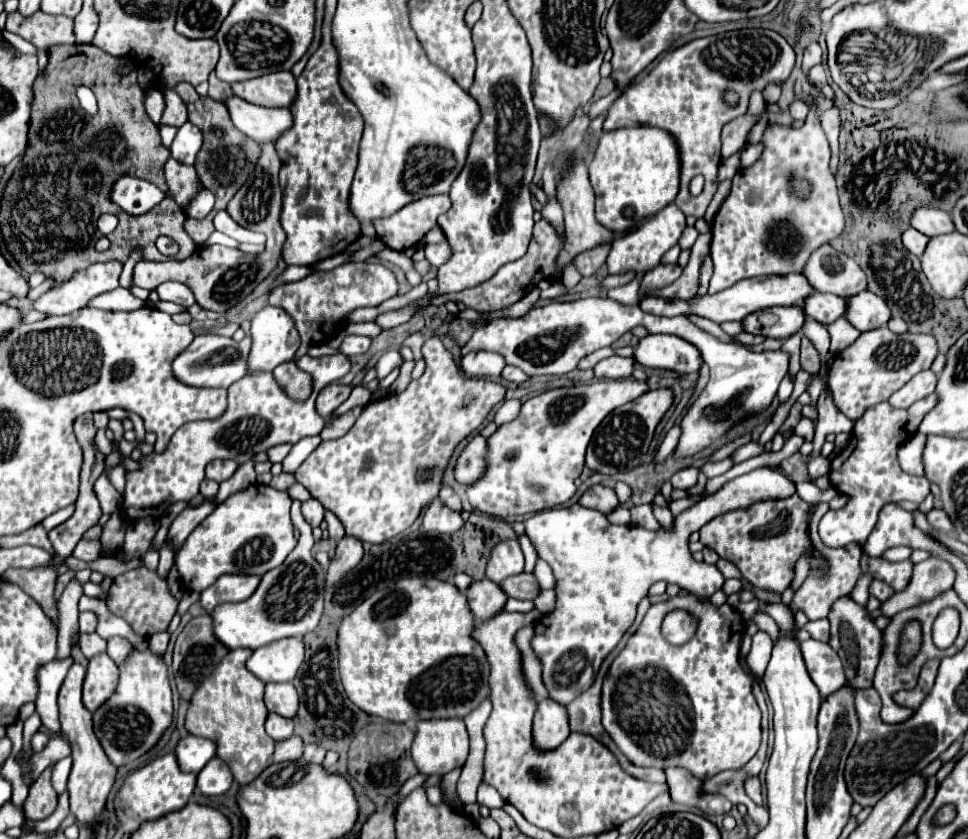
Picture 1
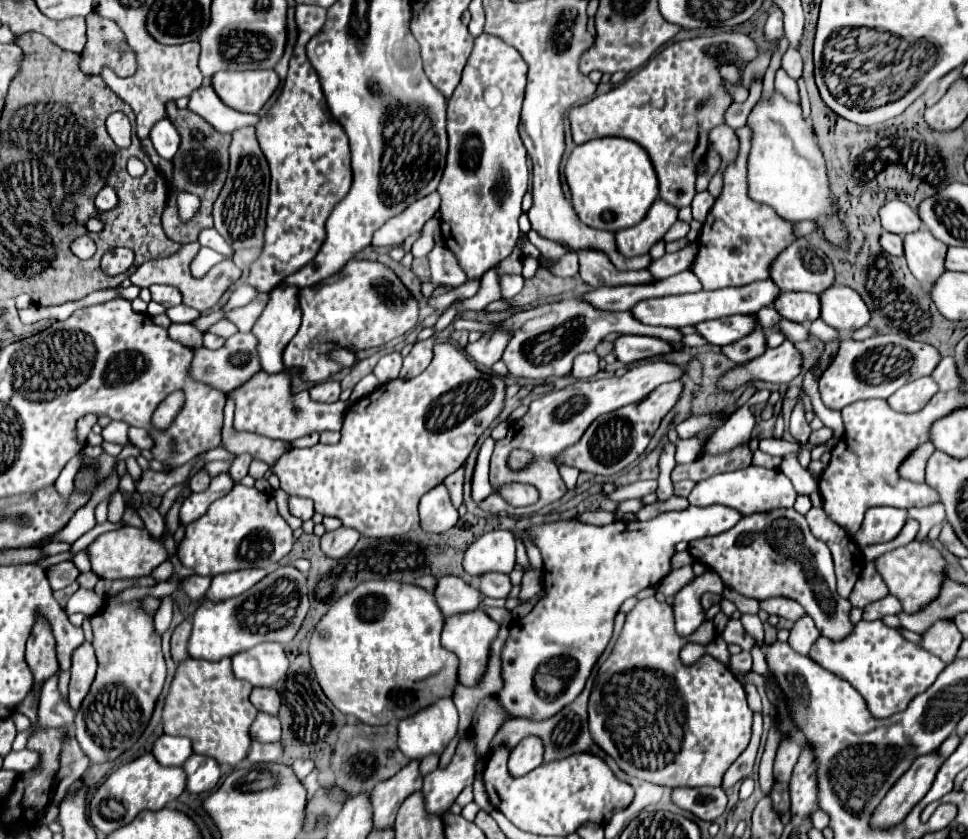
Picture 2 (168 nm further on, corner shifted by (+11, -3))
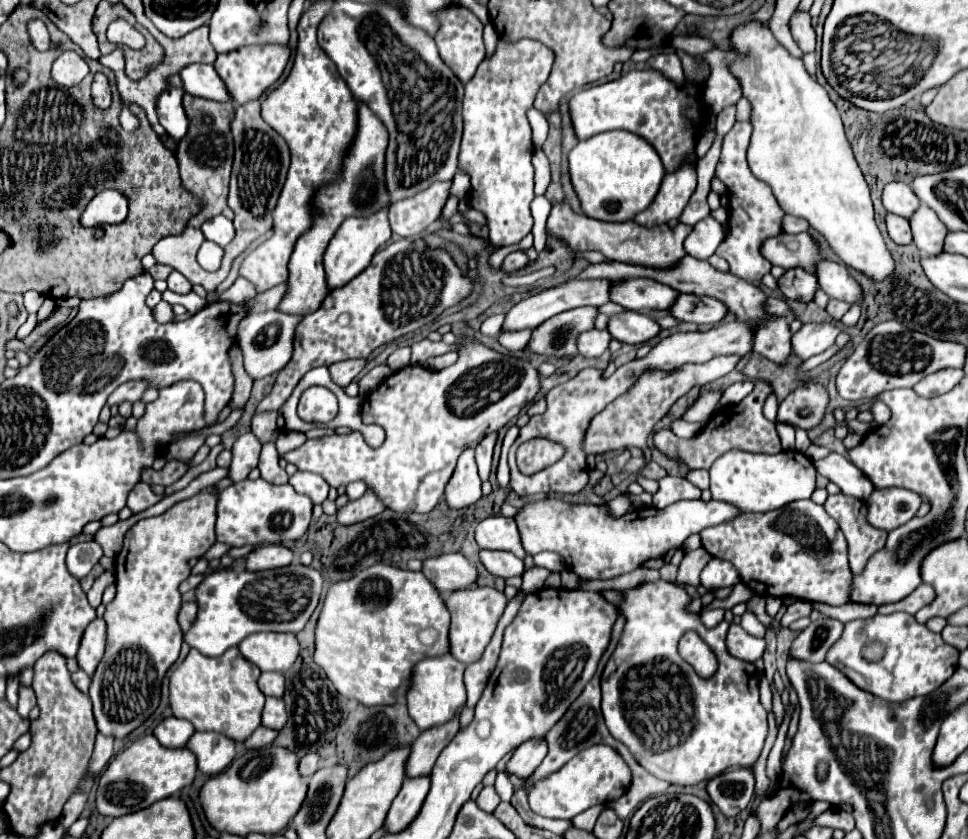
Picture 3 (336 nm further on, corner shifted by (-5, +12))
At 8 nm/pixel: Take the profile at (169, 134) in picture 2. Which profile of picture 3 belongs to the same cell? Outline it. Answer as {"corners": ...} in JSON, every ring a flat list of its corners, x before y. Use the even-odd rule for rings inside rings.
{"corners":[[168,88,156,100,158,120,166,128,166,132,176,140,182,140,188,130,188,118,182,108,182,96,182,88]]}

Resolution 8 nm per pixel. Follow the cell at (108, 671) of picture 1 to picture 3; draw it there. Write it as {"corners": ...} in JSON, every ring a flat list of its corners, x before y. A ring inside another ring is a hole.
{"corners":[[96,618,84,630,84,640,80,640,80,648,76,654,78,666,88,676,94,674,94,670,104,654,104,646,106,646,106,622,102,618]]}

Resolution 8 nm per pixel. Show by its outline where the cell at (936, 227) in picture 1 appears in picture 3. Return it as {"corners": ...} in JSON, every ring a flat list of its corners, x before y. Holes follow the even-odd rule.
{"corners":[[890,182,882,190,882,204,886,212,898,214,898,216,912,216,916,208,920,206,920,200,914,196,912,188,904,182]]}

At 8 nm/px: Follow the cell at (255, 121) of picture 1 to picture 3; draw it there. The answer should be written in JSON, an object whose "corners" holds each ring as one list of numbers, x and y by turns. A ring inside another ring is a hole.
{"corners":[[188,64,186,68,182,68,178,76,184,84,184,90,192,96,200,96,216,102,232,100,230,94,226,92,222,78,216,74,214,66,210,64]]}

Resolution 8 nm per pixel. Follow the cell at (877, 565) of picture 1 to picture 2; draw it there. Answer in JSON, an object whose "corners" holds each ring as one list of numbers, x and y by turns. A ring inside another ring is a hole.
{"corners":[[912,541,904,547,890,551,890,553,884,553,882,557,874,559,874,565,876,565,876,571,880,571,884,583,888,585,888,591,896,599,900,599,904,611,918,611,920,607,928,605,938,595,938,587,942,581,940,571,944,571,944,559,926,541,922,541,922,543]]}

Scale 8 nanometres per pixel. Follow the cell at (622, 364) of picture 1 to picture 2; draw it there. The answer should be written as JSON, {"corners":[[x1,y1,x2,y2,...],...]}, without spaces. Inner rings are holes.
{"corners":[[582,353,574,359,574,367,572,367,572,375,576,379,590,379,596,373,600,373,600,365,598,365,598,355,596,353]]}

